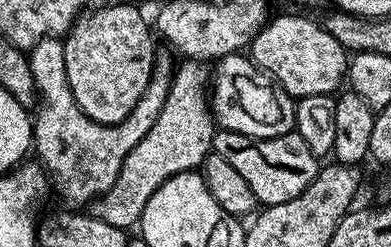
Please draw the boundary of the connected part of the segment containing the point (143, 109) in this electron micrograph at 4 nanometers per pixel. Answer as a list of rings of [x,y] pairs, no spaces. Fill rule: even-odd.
[[[61,38],[40,40],[30,48],[28,58],[38,98],[38,115],[36,111],[32,119],[32,147],[35,152],[38,150],[37,162],[46,172],[53,190],[55,187],[70,202],[67,204],[89,204],[112,189],[112,181],[116,181],[128,153],[140,145],[144,133],[148,133],[156,117],[160,117],[160,109],[164,109],[164,99],[170,89],[172,66],[168,60],[159,58],[154,64],[154,75],[148,89],[144,89],[144,97],[136,101],[136,109],[132,109],[124,121],[107,125],[92,121],[82,112],[80,105],[76,105],[76,97],[72,97],[68,85],[68,69],[64,69],[64,42]]]

